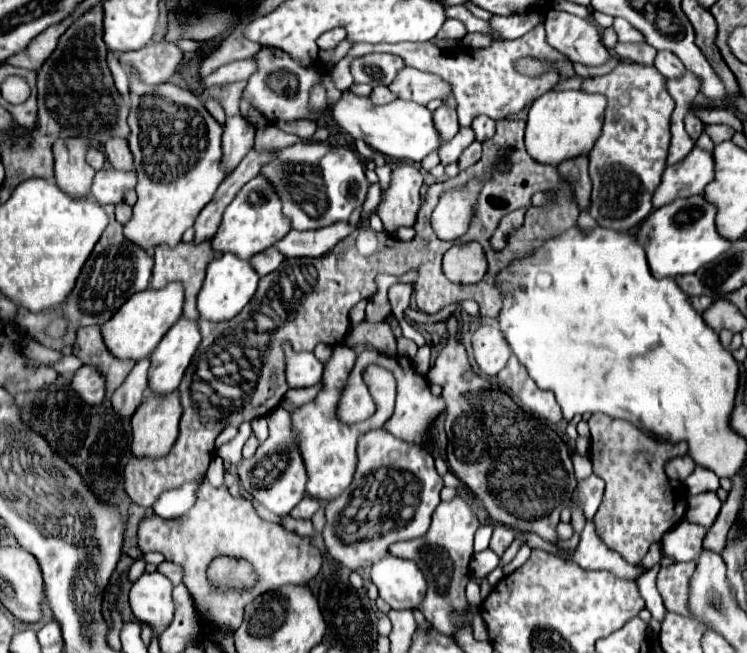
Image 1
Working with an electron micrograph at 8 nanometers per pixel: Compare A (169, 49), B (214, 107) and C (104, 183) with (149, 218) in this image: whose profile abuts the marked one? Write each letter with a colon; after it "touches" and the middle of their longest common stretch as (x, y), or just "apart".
A: touches (142, 80)
B: touches (212, 115)
C: touches (136, 178)

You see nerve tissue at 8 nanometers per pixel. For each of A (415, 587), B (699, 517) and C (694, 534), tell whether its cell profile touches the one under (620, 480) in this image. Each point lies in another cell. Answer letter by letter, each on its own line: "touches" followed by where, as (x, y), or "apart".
A: apart
B: touches (686, 506)
C: touches (672, 528)

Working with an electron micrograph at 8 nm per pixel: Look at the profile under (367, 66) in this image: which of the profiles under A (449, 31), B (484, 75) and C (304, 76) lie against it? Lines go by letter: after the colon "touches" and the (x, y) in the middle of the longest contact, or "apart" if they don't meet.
A: apart
B: touches (372, 52)
C: apart

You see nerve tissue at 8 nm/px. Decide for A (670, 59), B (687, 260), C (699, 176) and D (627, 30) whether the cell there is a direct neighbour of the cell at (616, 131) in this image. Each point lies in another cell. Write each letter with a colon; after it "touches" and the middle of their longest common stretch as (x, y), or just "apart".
A: touches (658, 71)
B: touches (642, 220)
C: touches (657, 187)
D: apart

